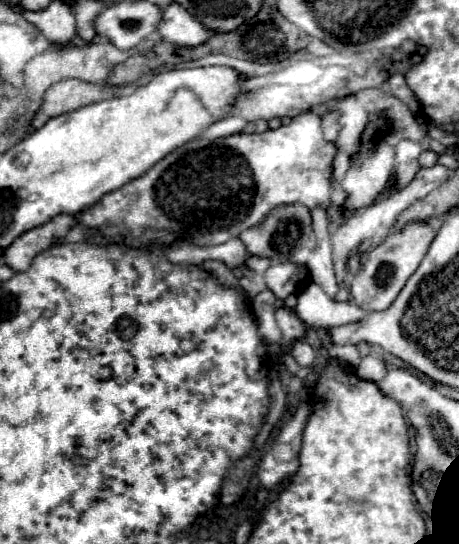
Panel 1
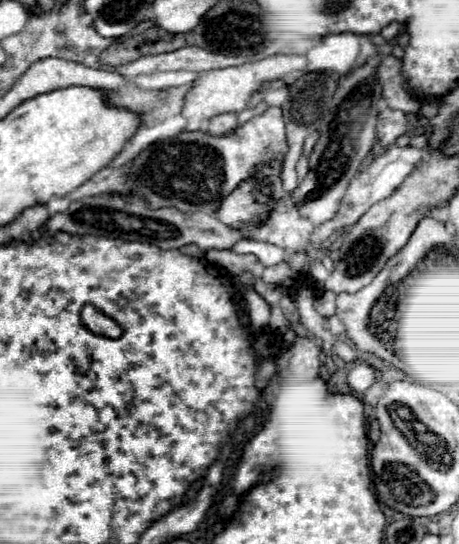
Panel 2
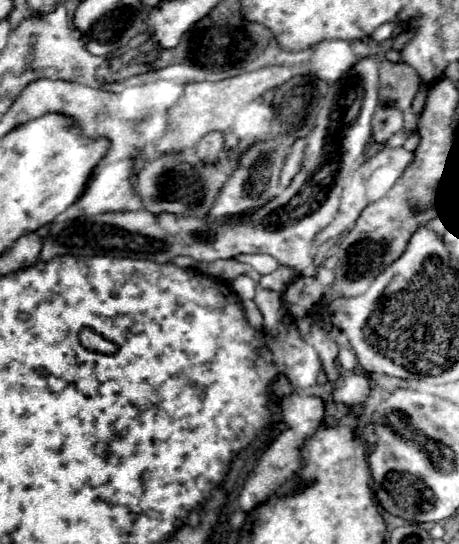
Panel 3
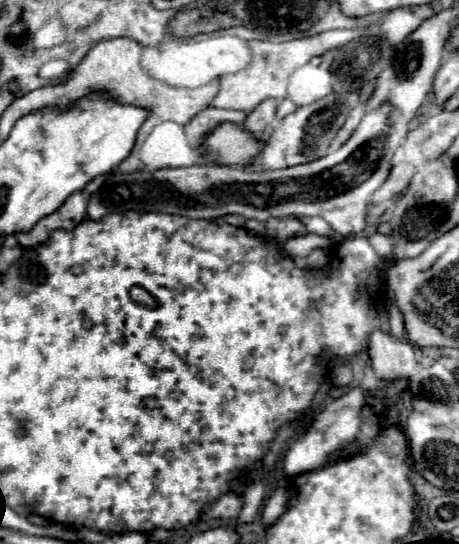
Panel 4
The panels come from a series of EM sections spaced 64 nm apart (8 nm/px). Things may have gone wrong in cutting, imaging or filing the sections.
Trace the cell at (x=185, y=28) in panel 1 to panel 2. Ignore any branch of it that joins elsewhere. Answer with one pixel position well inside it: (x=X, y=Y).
(x=176, y=13)

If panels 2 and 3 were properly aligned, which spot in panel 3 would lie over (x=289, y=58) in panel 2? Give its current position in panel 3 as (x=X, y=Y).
(x=277, y=69)

